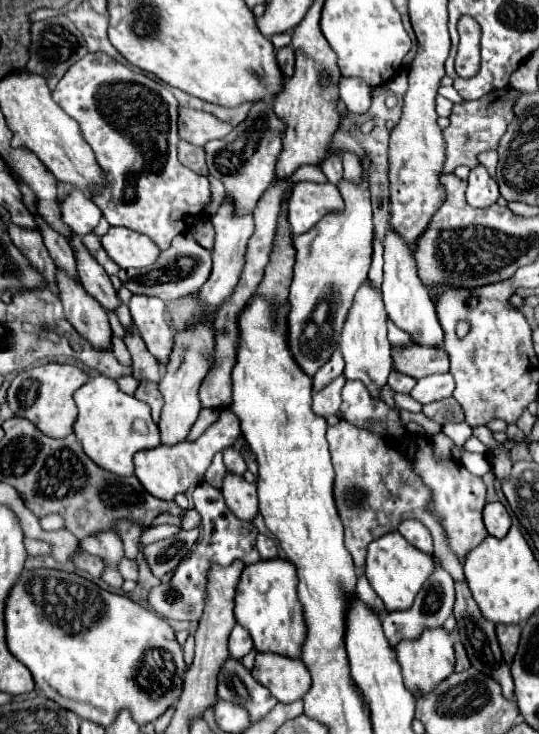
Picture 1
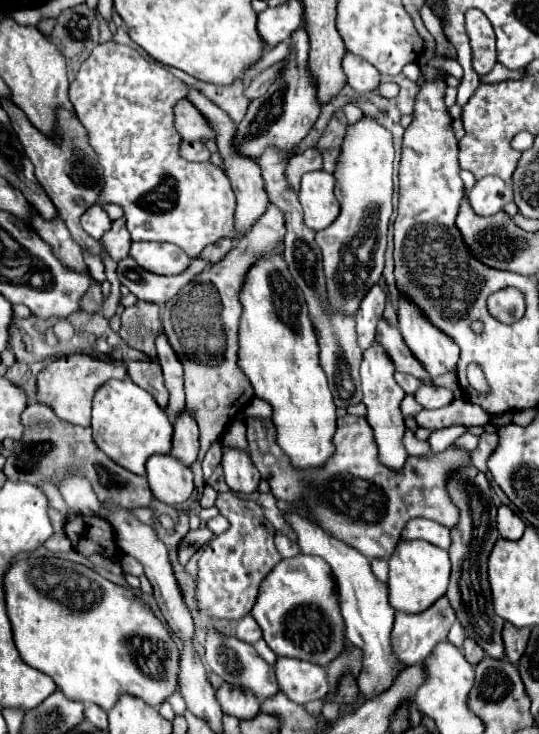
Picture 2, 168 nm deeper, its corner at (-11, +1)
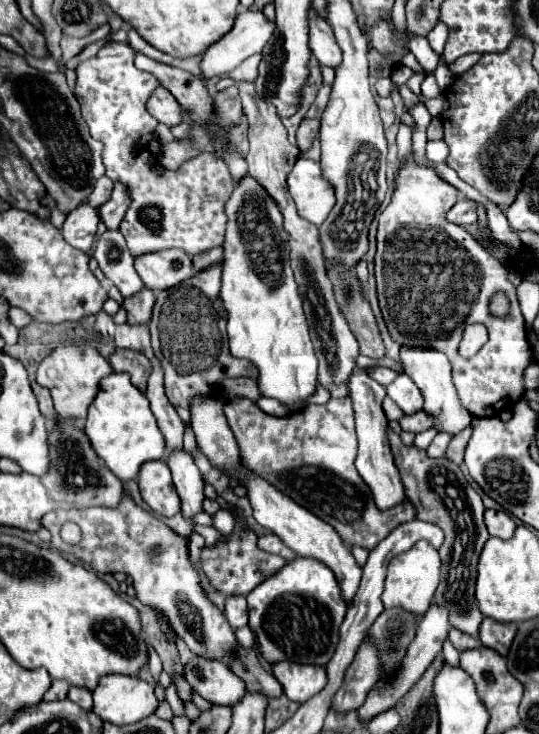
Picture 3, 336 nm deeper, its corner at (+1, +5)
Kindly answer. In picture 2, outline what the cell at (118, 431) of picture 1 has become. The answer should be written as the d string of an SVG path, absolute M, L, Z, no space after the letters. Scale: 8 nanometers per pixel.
M108 380L96 390L92 402L92 430L96 446L122 468L134 474L146 474L146 460L152 454L168 454L172 440L172 422L156 404L152 394L126 380Z

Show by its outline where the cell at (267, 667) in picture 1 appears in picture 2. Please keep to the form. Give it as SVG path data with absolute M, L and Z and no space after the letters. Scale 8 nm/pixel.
M278 658L274 668L280 690L298 704L320 700L330 690L324 668L312 662L296 658Z

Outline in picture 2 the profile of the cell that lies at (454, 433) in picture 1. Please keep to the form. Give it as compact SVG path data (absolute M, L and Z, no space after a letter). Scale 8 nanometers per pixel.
M450 426L450 428L442 428L442 430L436 430L430 434L428 442L430 442L430 448L432 452L440 452L440 450L446 450L456 438L460 438L464 432L468 432L468 428L464 426Z

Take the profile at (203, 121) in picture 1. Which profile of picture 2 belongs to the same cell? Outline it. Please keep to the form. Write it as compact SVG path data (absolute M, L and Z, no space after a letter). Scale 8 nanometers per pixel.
M188 98L178 102L174 124L176 124L176 130L180 132L180 136L188 142L194 142L194 140L204 142L204 140L216 138L216 132L210 126L210 122L206 122L204 114L192 102L188 102Z

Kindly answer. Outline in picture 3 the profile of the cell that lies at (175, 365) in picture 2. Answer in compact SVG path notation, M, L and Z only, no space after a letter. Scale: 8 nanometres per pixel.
M154 366L152 374L148 378L146 396L150 400L150 406L158 420L158 426L166 438L166 450L168 452L184 450L184 446L182 446L184 424L164 394L164 370L160 370L160 366Z

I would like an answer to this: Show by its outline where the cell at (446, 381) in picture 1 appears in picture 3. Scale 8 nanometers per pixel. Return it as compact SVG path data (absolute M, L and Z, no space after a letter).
M398 374L398 378L390 382L386 390L390 390L390 398L402 408L404 414L414 414L422 410L424 400L420 398L420 390L416 390L414 382L406 374Z

